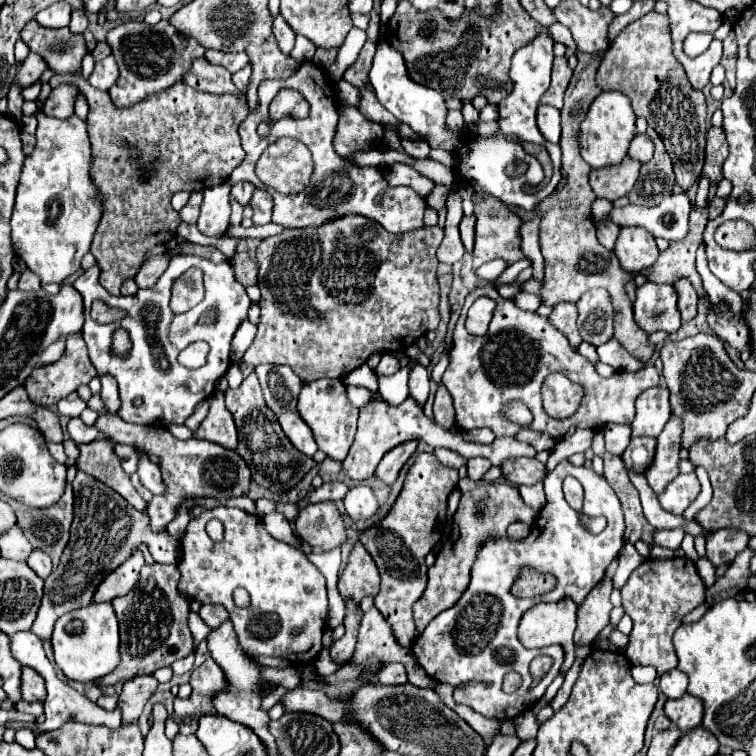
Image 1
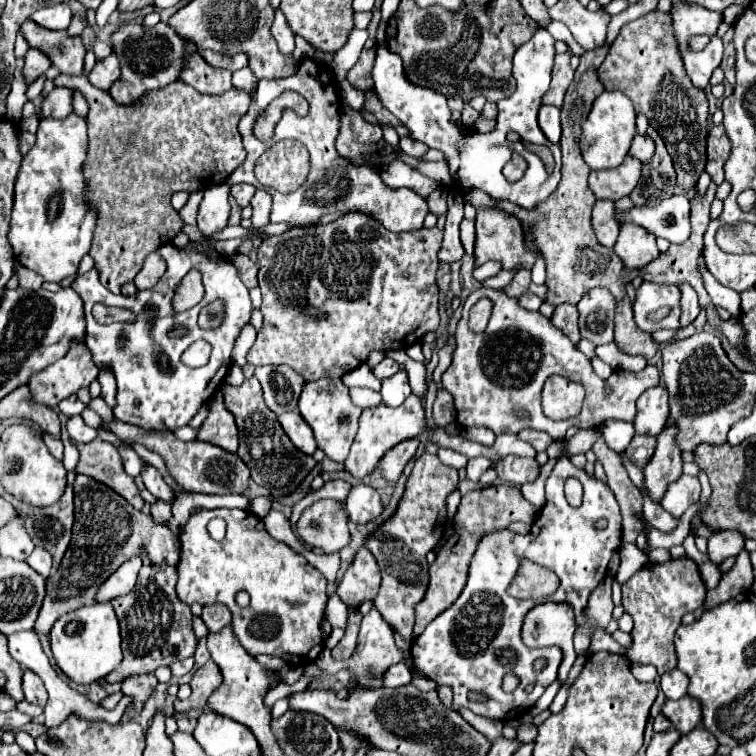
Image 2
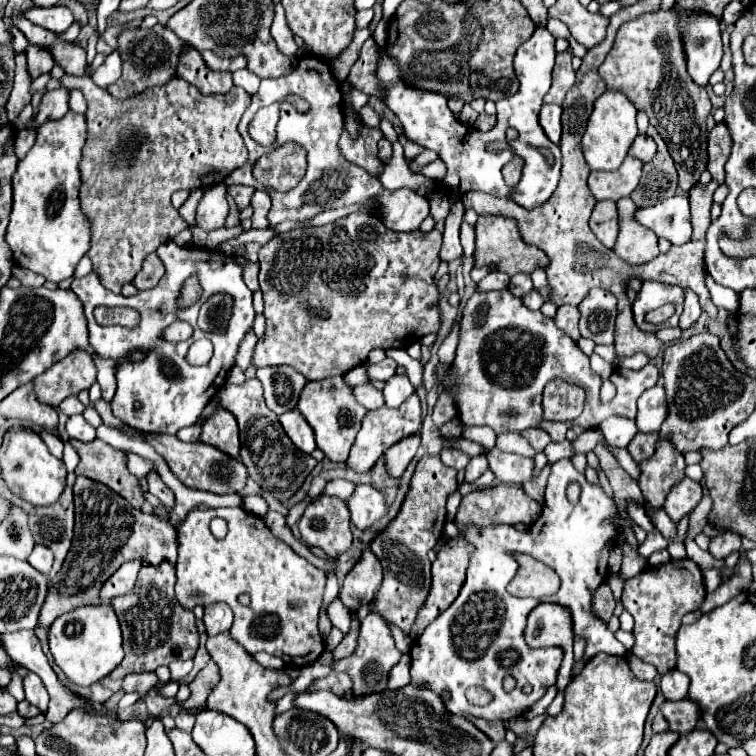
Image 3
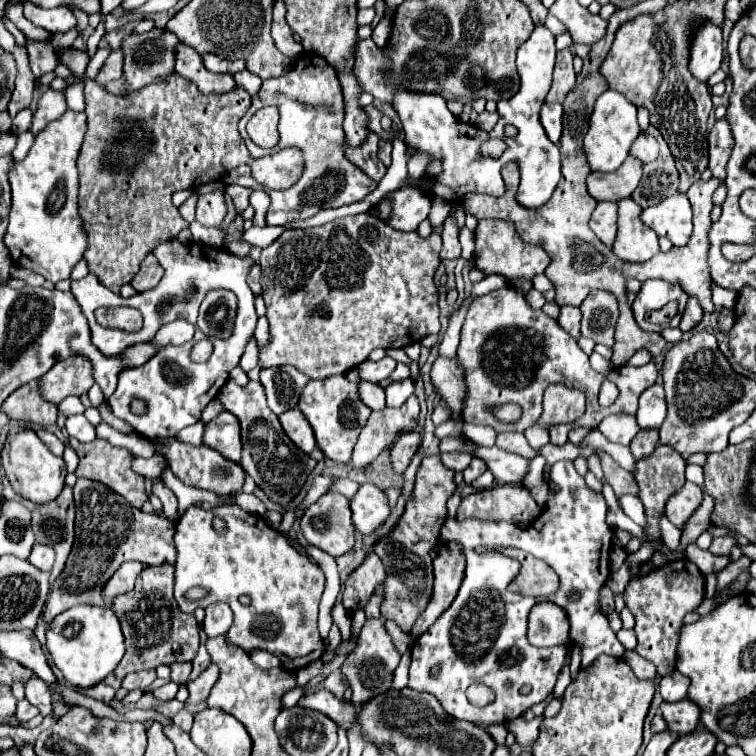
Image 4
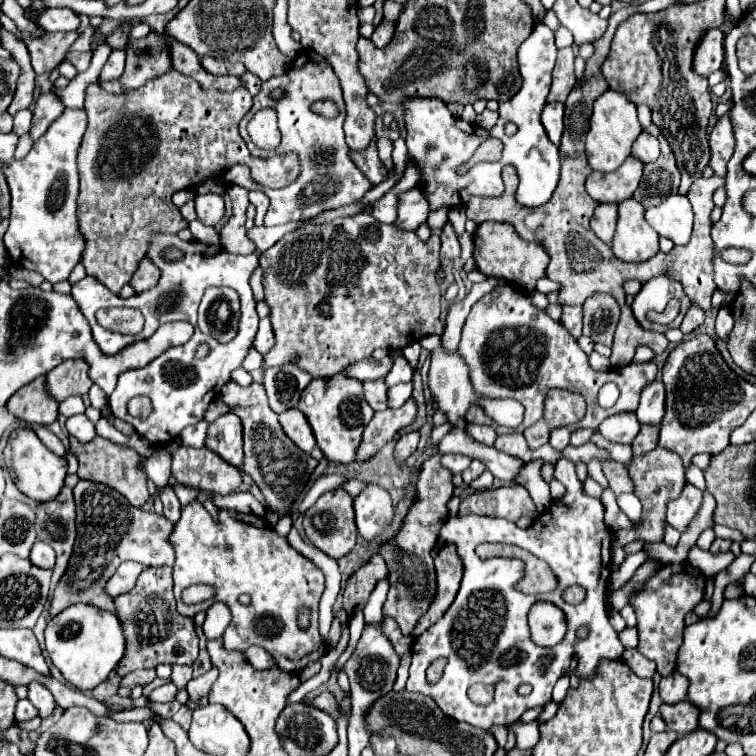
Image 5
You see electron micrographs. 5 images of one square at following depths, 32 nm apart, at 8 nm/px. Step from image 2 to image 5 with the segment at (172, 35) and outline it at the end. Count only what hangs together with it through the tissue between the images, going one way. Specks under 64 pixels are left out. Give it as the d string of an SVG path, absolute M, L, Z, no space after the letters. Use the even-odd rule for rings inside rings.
M150 32L138 40L128 40L124 74L118 80L108 82L98 80L98 83L112 94L124 94L128 90L144 86L156 76L170 72L172 40L174 38L170 34L158 34L158 32Z

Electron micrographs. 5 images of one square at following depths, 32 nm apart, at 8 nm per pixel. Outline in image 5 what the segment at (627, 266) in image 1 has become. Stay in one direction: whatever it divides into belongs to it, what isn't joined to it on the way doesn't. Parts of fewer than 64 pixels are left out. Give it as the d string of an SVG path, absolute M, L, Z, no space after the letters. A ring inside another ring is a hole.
M634 198L618 204L618 226L612 252L624 262L644 262L658 254L658 234L644 220L644 208Z

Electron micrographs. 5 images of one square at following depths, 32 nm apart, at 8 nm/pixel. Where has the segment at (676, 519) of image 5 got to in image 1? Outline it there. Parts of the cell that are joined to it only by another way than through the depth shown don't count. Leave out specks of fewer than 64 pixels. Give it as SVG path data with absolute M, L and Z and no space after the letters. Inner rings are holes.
M694 472L678 474L666 490L658 496L660 506L670 514L684 514L684 510L696 500L700 494L700 482Z

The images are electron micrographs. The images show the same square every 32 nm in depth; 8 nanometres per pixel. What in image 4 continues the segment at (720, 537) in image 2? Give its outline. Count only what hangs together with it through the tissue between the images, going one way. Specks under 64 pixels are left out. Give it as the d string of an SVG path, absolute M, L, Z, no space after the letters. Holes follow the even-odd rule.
M726 534L726 536L720 536L720 538L714 538L712 540L712 546L710 546L710 552L714 556L728 556L730 550L738 544L738 540L732 536L732 534Z

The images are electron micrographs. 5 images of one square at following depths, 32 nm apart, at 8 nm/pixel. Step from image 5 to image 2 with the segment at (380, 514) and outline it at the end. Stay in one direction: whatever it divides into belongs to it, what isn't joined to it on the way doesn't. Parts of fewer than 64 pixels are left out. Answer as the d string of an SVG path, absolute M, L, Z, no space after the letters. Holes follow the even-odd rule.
M358 484L350 490L346 498L346 512L354 524L366 524L382 512L380 496L374 488L366 484Z

